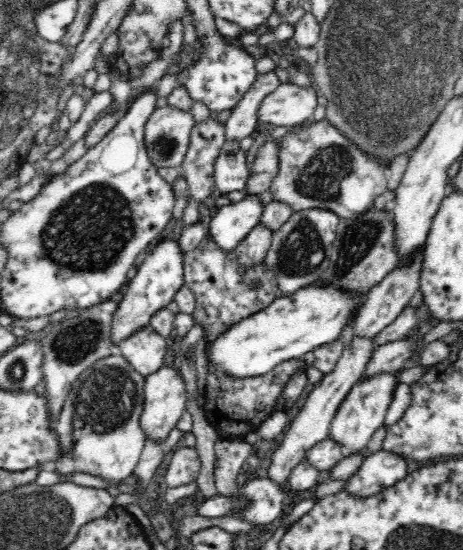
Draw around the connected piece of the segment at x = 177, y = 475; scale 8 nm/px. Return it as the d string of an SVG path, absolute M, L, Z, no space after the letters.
M178 447L174 450L174 456L168 470L166 470L166 484L169 488L190 486L200 476L202 460L195 447Z

